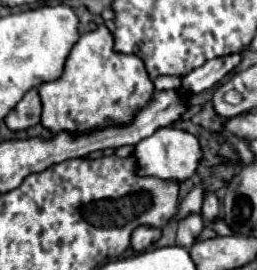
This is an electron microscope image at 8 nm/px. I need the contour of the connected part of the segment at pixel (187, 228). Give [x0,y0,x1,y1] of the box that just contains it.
[176,213,204,247]

